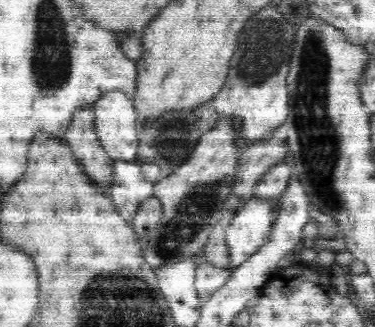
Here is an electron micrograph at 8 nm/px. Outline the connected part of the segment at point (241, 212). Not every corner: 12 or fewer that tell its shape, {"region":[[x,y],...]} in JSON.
{"region":[[246,200],[225,224],[235,270],[270,241],[279,200]]}

